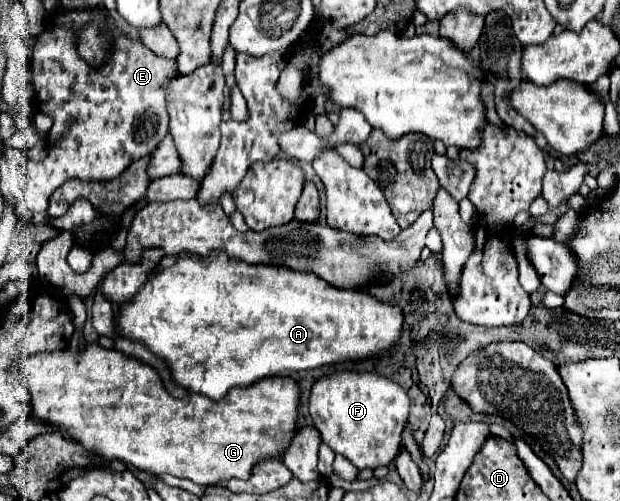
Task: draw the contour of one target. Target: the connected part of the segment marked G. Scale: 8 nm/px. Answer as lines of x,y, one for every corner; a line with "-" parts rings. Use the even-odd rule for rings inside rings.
93,343
87,345
83,353
59,351
55,355
33,355
17,363
25,375
25,385
31,393
31,407
37,419
45,419
55,425
67,437
83,445
85,451
95,451
107,459
119,459
151,475
169,473
173,477
191,479
197,485
219,485
229,479
249,479
257,463
267,459
283,457
285,449
297,433
299,417
299,385
291,377
265,379
249,391
229,391
221,403
205,399
205,395
195,397
173,397
157,371
135,359
127,357
117,349
103,349

